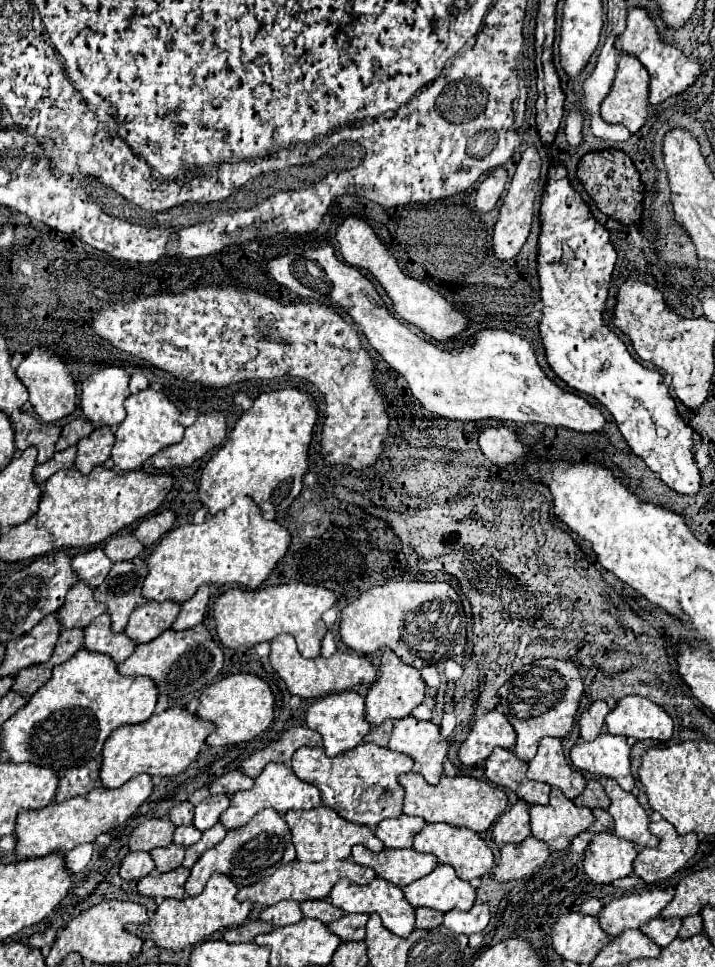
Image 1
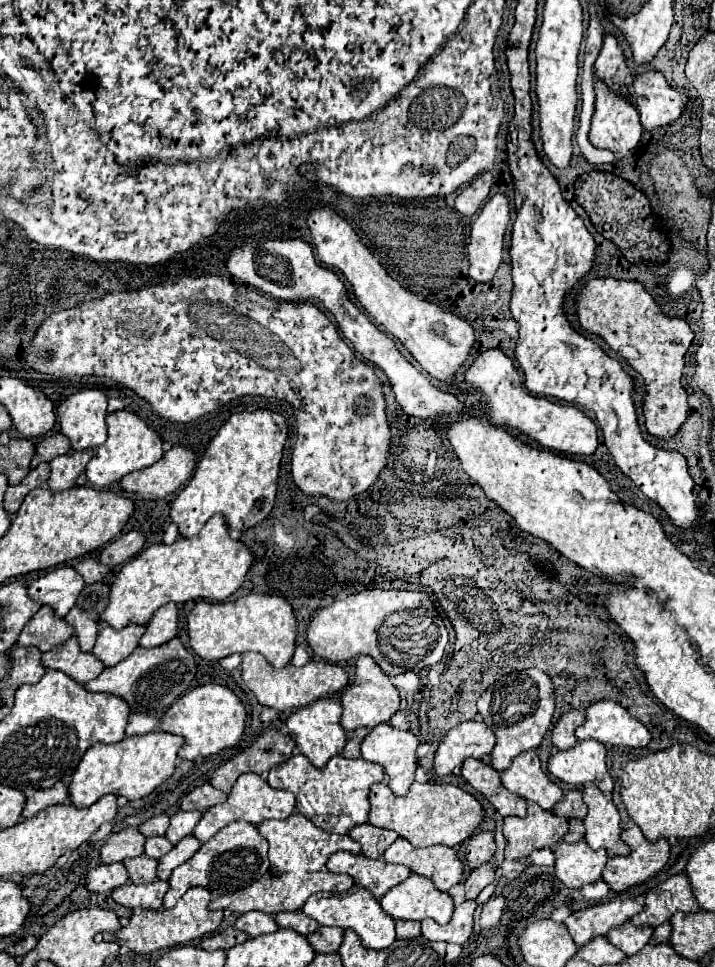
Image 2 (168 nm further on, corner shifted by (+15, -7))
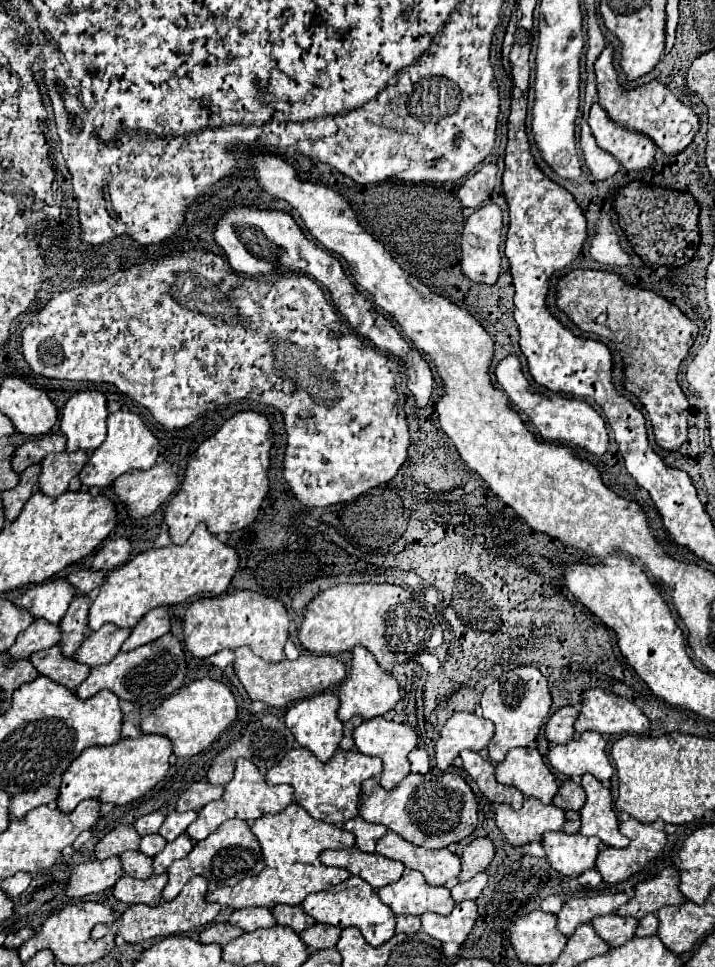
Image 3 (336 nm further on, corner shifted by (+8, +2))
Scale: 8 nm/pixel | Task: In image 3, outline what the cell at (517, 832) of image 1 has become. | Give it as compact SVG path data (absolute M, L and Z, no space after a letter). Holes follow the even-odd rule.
M477 837L469 845L465 845L461 855L461 875L459 881L467 881L479 871L487 869L491 859L495 857L495 845L489 837Z

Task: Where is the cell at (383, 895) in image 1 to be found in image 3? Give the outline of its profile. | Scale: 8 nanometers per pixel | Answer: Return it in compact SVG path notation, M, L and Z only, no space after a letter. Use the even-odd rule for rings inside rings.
M351 875L347 881L343 881L335 887L329 887L327 891L307 895L305 901L303 901L303 909L317 923L335 925L335 927L341 927L341 929L357 927L363 933L365 941L373 947L387 943L395 935L395 913L379 899L377 891L357 875Z

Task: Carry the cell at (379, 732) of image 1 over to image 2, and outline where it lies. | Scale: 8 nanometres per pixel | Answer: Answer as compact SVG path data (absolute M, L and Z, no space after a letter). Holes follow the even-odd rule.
M356 728L356 730L348 732L348 740L342 750L342 756L344 758L358 758L360 756L360 740L364 740L366 734L368 734L366 728Z

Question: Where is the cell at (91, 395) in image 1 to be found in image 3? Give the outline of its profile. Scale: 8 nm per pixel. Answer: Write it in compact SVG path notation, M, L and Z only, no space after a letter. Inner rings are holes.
M77 391L63 407L61 433L67 437L67 451L95 451L107 435L107 397L101 391Z

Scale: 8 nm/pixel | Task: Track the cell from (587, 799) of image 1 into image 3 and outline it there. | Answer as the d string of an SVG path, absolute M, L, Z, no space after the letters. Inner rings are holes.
M563 781L563 783L559 785L557 795L553 797L553 803L555 803L557 807L561 807L561 809L579 811L579 809L583 807L585 799L587 799L587 797L585 797L585 791L583 791L583 787L581 787L579 783L575 783L575 781Z

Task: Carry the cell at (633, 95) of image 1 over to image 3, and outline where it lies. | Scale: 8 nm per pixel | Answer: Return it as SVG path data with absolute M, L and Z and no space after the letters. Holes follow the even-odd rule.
M593 103L589 115L589 127L597 145L619 159L625 169L645 169L653 163L655 143L647 139L647 135L639 135L637 131L627 131L617 123L607 119L607 111Z

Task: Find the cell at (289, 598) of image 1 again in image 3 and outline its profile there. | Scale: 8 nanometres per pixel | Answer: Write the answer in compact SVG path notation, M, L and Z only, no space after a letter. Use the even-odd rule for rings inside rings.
M233 591L225 597L203 597L193 601L185 613L185 649L195 657L211 657L221 649L251 647L255 655L265 661L281 661L283 647L289 639L289 615L285 605L263 593L255 591Z

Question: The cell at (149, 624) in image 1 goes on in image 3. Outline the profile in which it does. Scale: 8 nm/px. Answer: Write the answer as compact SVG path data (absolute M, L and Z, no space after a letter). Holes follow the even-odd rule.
M107 623L99 631L91 631L87 635L85 643L75 653L75 659L79 663L87 663L89 667L109 663L121 651L121 643L127 641L127 635L131 635L131 629L119 629Z

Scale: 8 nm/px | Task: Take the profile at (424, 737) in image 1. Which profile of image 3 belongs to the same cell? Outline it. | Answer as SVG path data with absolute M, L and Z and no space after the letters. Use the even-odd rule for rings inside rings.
M373 717L371 721L363 721L355 731L353 731L353 741L355 747L363 753L363 755L377 755L379 759L383 759L383 773L381 773L381 785L385 789L393 789L399 781L403 781L409 773L411 773L411 763L407 759L407 755L417 747L417 733L413 731L413 727L405 725L405 723L395 723L395 721L387 721L383 717Z

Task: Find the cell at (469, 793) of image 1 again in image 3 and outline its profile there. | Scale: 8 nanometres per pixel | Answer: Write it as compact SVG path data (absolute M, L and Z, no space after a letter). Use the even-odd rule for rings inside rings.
M411 773L391 791L379 787L377 779L367 779L361 791L363 799L359 811L363 819L367 819L369 823L381 823L405 837L407 841L425 849L439 849L457 843L463 837L469 837L477 827L477 797L471 791L469 783L455 773L443 773L441 777L431 773Z

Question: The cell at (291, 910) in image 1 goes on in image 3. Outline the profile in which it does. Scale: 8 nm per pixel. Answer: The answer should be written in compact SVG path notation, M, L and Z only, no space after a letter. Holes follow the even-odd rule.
M251 907L251 909L239 909L229 917L231 925L241 927L243 931L255 931L259 927L271 927L275 925L275 917L271 915L269 909L261 907Z

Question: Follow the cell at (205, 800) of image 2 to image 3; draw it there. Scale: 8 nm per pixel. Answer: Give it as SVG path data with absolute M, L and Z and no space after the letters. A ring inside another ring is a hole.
M207 781L193 783L177 801L177 811L189 811L189 809L203 809L207 803L219 799L223 795L223 787L211 785Z

